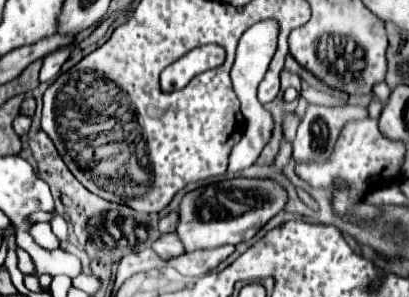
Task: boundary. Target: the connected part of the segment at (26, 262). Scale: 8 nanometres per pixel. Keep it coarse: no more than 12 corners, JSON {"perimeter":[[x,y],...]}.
{"perimeter":[[16,246],[18,270],[22,274],[36,274],[32,258]]}

